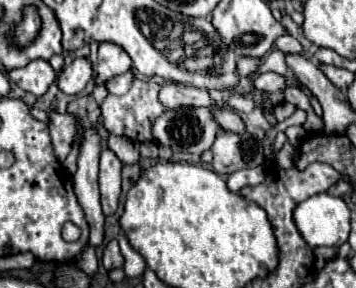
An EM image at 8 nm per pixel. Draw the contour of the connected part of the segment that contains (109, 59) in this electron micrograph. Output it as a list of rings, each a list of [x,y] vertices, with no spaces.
[[[109,41],[99,43],[99,65],[96,66],[96,78],[94,79],[93,99],[97,105],[101,105],[108,95],[105,89],[105,81],[129,71],[132,66],[131,57],[119,49],[119,45],[111,45]]]

